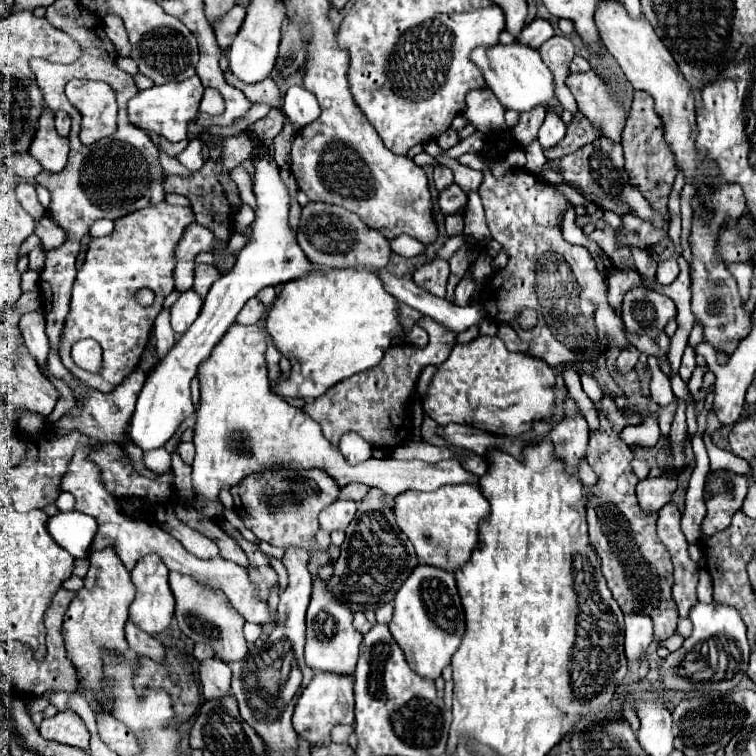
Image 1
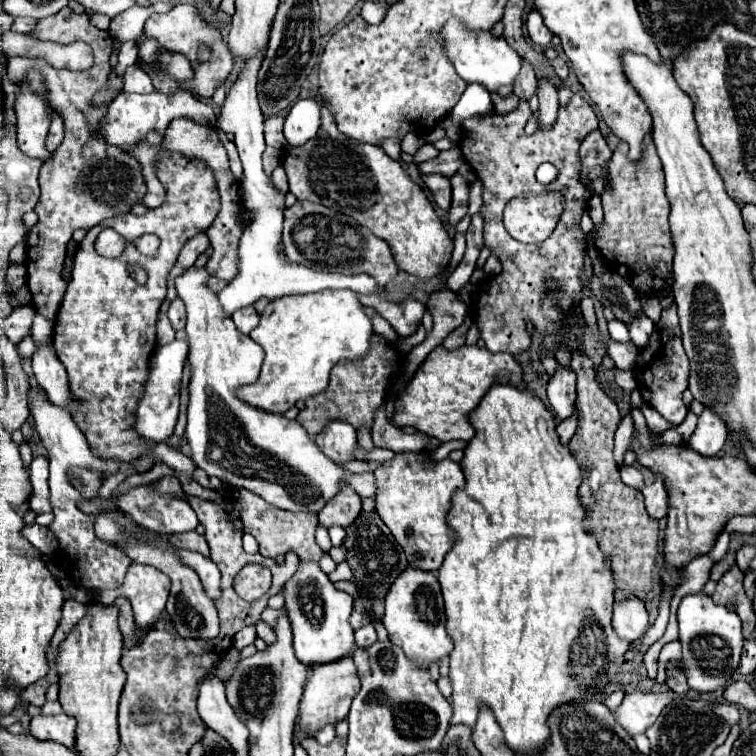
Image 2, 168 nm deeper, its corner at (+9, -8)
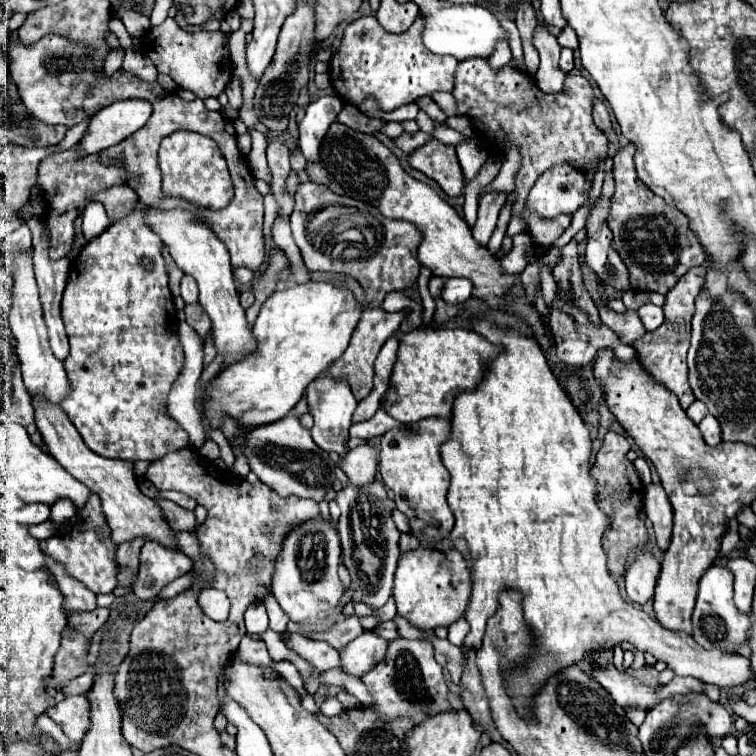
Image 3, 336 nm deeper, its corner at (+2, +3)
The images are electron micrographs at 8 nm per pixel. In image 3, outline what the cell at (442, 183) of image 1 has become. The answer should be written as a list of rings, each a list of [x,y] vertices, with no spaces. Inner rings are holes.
[[[435,124],[435,130],[433,130],[433,136],[439,140],[439,142],[443,142],[443,144],[449,144],[449,146],[455,146],[457,142],[461,142],[461,140],[465,140],[465,136],[463,134],[459,134],[457,130],[453,130],[453,128],[449,128],[447,124]]]

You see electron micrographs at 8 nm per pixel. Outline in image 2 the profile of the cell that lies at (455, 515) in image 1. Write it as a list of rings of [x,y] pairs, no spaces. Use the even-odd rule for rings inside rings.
[[[398,453],[392,461],[386,461],[380,469],[376,469],[376,511],[404,549],[410,567],[438,571],[444,555],[452,549],[456,539],[456,533],[446,523],[452,507],[452,495],[464,489],[466,479],[460,465],[450,459],[438,461],[438,465],[430,471],[426,471],[422,465],[424,459],[420,459],[418,453]]]

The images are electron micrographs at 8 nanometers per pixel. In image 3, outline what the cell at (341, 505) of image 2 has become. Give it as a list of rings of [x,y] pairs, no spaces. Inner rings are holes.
[[[367,442],[367,444],[361,444],[349,450],[349,454],[345,456],[345,460],[339,466],[355,486],[363,486],[375,478],[377,462],[379,460],[377,460],[375,444]]]

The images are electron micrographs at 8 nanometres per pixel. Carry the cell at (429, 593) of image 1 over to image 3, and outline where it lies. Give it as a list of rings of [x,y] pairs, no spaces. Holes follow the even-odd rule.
[[[417,548],[413,552],[403,552],[395,572],[393,598],[397,602],[399,616],[407,618],[419,630],[435,630],[439,626],[451,626],[459,620],[469,604],[471,574],[465,558],[455,550],[455,554]]]

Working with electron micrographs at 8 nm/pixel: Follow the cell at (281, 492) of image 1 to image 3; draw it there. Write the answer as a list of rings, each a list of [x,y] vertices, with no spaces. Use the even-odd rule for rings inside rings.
[[[391,596],[388,602],[379,610],[373,610],[372,614],[382,621],[393,619],[397,614],[397,608],[393,596]]]

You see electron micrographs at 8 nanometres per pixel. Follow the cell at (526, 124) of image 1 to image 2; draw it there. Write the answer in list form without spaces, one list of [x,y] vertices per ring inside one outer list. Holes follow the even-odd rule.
[[[528,63],[522,65],[522,71],[520,71],[520,75],[516,79],[516,87],[514,87],[514,93],[526,101],[530,101],[530,97],[538,93],[538,79],[536,79],[534,71],[530,71],[530,69],[532,67]]]

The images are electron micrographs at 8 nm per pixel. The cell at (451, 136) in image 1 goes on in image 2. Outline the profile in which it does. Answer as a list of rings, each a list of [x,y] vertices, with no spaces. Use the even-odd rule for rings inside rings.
[[[424,143],[418,151],[416,151],[416,155],[414,155],[414,159],[416,159],[416,163],[422,163],[422,161],[428,161],[428,159],[434,159],[434,157],[438,157],[438,149],[432,145],[432,143]]]

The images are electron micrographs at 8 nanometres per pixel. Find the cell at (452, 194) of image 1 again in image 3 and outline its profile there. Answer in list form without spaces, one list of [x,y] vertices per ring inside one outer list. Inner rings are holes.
[[[431,140],[409,154],[409,164],[421,170],[425,176],[433,178],[447,196],[459,196],[465,188],[465,178],[453,146]]]

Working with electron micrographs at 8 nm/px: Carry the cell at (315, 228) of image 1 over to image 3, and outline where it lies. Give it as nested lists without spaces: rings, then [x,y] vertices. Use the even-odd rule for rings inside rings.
[[[305,182],[299,186],[291,214],[291,230],[305,266],[309,270],[353,276],[361,284],[369,308],[379,308],[385,294],[411,288],[419,278],[417,240],[421,232],[413,224],[407,220],[389,220],[371,204],[337,196],[321,184]]]

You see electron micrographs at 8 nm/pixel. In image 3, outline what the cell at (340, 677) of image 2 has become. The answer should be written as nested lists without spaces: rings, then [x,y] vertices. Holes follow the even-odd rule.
[[[373,630],[363,632],[341,652],[343,670],[351,676],[361,676],[369,672],[371,668],[375,668],[375,664],[381,662],[381,658],[385,658],[387,644],[389,640],[377,636]]]

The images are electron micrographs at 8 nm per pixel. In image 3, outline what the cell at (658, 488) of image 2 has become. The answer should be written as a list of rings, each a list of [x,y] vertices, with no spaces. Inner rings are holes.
[[[649,484],[645,488],[645,510],[647,518],[652,522],[657,538],[657,546],[661,552],[665,552],[671,544],[673,528],[673,509],[665,490],[661,486]]]

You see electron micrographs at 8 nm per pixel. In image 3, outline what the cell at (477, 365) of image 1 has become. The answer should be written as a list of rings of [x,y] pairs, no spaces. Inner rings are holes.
[[[419,326],[411,332],[397,330],[393,336],[399,340],[399,350],[389,388],[381,400],[381,408],[385,408],[389,416],[403,424],[431,416],[451,418],[455,394],[475,390],[483,378],[483,372],[487,370],[487,362],[501,352],[499,346],[489,344],[477,332],[463,328],[449,330]]]

